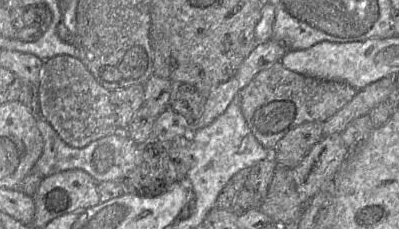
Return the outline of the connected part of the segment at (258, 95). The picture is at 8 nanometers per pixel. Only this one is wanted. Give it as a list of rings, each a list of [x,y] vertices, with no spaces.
[[[278,61],[259,72],[240,92],[245,121],[257,141],[272,151],[287,132],[305,122],[325,122],[346,104],[358,90],[342,81],[325,81],[291,71]]]

